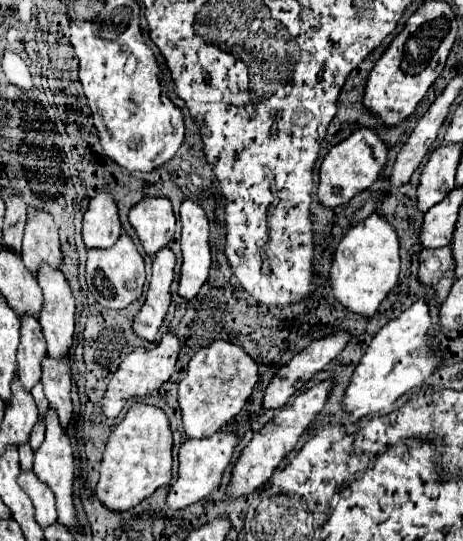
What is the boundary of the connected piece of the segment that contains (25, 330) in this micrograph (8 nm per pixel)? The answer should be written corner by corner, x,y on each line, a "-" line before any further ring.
21,315
21,343
17,349
17,377
27,391
41,381
41,361
47,355
45,339
41,337
39,321
31,315

